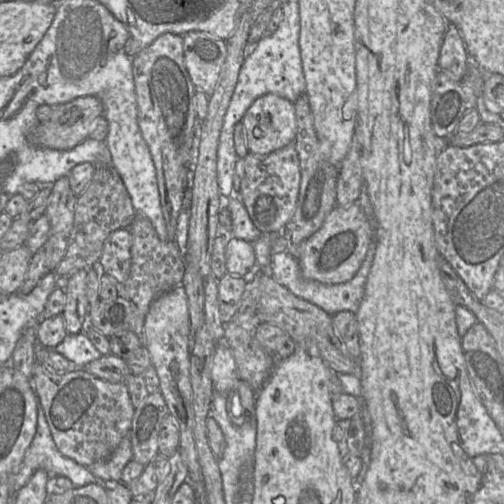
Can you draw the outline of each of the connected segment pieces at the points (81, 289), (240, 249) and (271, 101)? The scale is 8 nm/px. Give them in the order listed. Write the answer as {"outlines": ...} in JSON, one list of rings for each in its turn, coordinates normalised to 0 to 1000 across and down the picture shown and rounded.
{"outlines":[[[[175,534],[159,536],[135,550],[131,603],[123,623],[137,663],[161,661],[175,641],[173,540]]],[[[456,472],[448,484],[448,532],[462,548],[492,550],[512,530],[502,482]]],[[[542,185],[510,194],[480,236],[496,304],[532,308],[585,278],[583,204]]]]}

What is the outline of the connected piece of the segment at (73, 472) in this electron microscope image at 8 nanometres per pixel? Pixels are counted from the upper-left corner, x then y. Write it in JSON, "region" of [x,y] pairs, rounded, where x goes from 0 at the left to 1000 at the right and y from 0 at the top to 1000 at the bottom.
{"region":[[[75,796],[73,817],[75,817],[73,853],[71,853],[69,865],[67,865],[60,885],[56,887],[56,891],[52,893],[52,897],[48,901],[46,913],[38,925],[34,938],[26,940],[18,948],[18,964],[26,970],[26,974],[34,976],[46,964],[50,964],[54,960],[54,956],[60,952],[60,948],[63,946],[65,938],[75,931],[89,933],[99,950],[111,948],[115,944],[133,946],[145,958],[147,968],[163,966],[163,964],[169,964],[175,960],[194,960],[194,962],[206,966],[210,972],[214,968],[230,966],[230,962],[236,956],[210,954],[200,948],[194,948],[194,946],[187,944],[175,933],[175,929],[171,929],[163,923],[157,923],[147,913],[123,903],[105,873],[95,837],[93,837],[89,821],[87,821],[87,813],[85,813],[83,806],[77,802],[77,796]]]}

